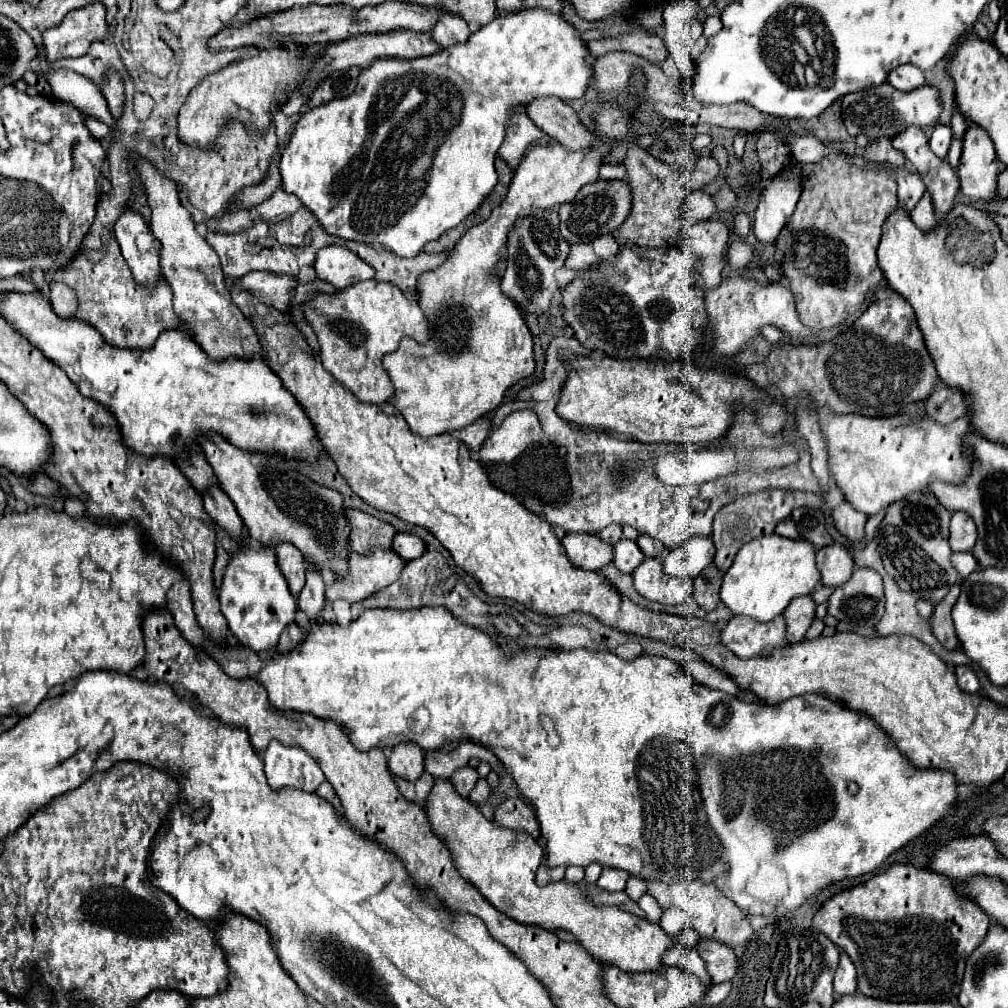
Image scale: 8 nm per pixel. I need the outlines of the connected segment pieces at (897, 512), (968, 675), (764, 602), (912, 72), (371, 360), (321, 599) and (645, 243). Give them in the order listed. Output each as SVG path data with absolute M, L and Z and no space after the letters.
M925 492L909 494L907 498L891 504L889 512L879 524L877 550L885 570L893 576L901 590L917 594L917 598L933 604L941 602L941 598L945 598L945 594L959 582L959 574L951 564L949 520L951 512L941 506L931 492Z
M957 666L955 676L957 676L957 684L961 686L961 690L967 690L967 694L975 694L979 690L979 680L971 668Z
M777 534L753 538L737 552L731 568L723 576L721 600L733 612L759 622L769 622L781 614L795 596L807 596L819 582L815 568L815 548L805 540L789 540Z
M913 64L899 66L897 70L893 70L889 74L887 80L889 80L889 84L895 90L901 90L901 92L909 92L909 90L925 86L925 74L917 66L913 66Z
M379 280L357 282L335 294L317 292L303 304L303 318L315 330L325 370L351 390L361 402L383 404L393 394L389 378L381 368L381 356L395 352L403 336L427 342L427 320L415 298L405 296L397 286Z
M313 566L307 568L307 584L303 586L297 604L299 604L299 610L309 618L309 622L317 624L325 604L325 584L321 574Z
M633 144L627 150L627 156L623 160L627 168L629 186L633 190L633 208L629 218L619 226L615 238L619 244L631 240L641 248L669 248L675 246L679 240L679 234L683 230L683 216L681 216L681 204L685 198L695 190L705 190L709 184L713 184L719 176L719 164L709 156L703 154L695 168L689 172L677 170L669 164L661 164L655 160L643 146Z

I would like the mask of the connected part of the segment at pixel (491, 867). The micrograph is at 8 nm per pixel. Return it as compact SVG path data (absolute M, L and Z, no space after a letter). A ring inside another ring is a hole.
M437 780L435 782L435 786L429 794L427 814L429 814L429 820L433 824L433 830L437 830L437 834L447 842L447 846L453 854L453 860L459 868L459 874L465 876L465 880L469 880L473 886L477 886L477 890L503 914L507 914L509 918L513 918L521 924L537 924L537 926L545 926L547 930L557 930L557 928L567 930L567 932L577 936L579 944L595 960L615 964L625 972L657 972L657 970L661 970L663 954L673 948L673 938L667 932L663 932L663 928L659 924L647 922L645 918L623 912L617 906L597 908L589 900L585 900L585 896L577 884L567 884L565 880L561 880L557 884L549 884L545 888L537 886L535 872L541 866L543 848L529 834L513 834L511 830L499 828L497 824L487 820L473 802L461 798L453 790L449 780Z

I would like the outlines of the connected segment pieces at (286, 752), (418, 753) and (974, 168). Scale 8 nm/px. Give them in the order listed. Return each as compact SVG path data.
M273 740L263 752L263 764L267 782L273 790L297 788L303 792L315 792L325 780L319 764L299 746L285 746Z
M401 742L401 746L393 746L389 770L393 776L417 780L425 772L425 754L421 746L417 746L415 742Z
M969 124L963 138L963 154L957 170L965 198L995 202L997 198L997 156L987 132Z

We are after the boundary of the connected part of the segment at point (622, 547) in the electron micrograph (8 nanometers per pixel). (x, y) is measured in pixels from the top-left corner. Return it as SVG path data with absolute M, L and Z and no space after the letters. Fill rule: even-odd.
M619 540L615 546L613 546L613 552L615 552L615 558L613 558L613 564L617 566L617 570L621 570L623 574L631 574L643 560L643 552L639 550L639 546L633 542L633 540Z

